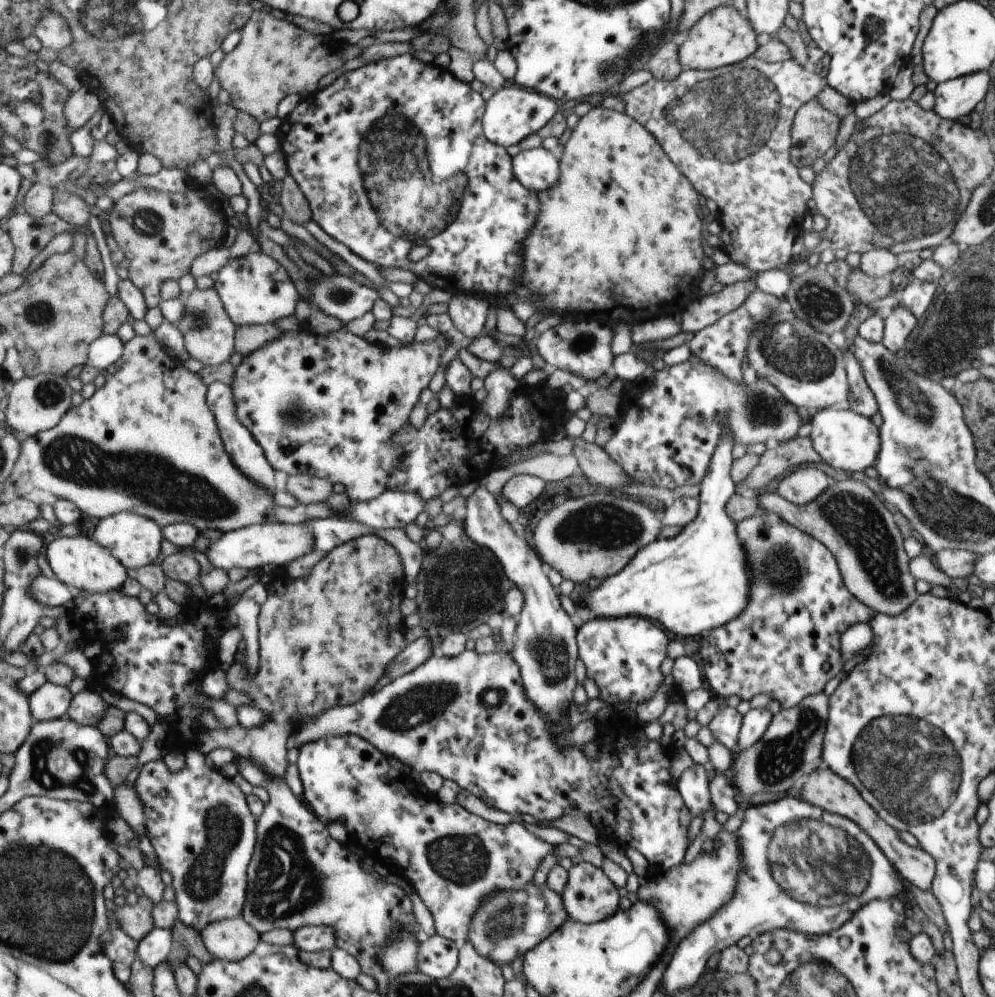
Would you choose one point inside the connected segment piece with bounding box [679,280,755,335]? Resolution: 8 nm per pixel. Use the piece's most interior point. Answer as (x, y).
(706, 310)

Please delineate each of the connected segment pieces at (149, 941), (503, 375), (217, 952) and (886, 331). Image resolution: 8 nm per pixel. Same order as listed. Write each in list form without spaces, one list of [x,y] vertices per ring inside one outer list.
[[[154,928],[138,943],[138,957],[149,968],[155,969],[169,958],[173,943],[172,929]]]
[[[501,366],[491,370],[483,379],[483,387],[487,396],[480,403],[481,410],[485,410],[485,416],[497,420],[507,412],[507,402],[513,396],[513,392],[520,386],[520,383],[511,376],[509,369]]]
[[[242,915],[213,922],[201,933],[216,959],[235,962],[247,958],[262,941],[261,934]]]
[[[898,303],[893,306],[890,314],[883,321],[883,336],[881,344],[891,352],[897,352],[899,348],[903,348],[907,336],[911,334],[913,326],[915,326],[915,316],[907,310],[907,306],[899,306]]]

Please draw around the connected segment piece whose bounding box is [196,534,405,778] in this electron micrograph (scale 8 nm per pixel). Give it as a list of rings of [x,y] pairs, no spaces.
[[[375,534],[361,535],[351,542],[335,547],[325,554],[313,570],[303,578],[293,578],[279,571],[271,574],[266,583],[268,598],[262,604],[259,615],[259,670],[255,678],[249,678],[246,660],[236,660],[227,670],[227,680],[232,689],[251,696],[252,706],[268,716],[267,721],[253,728],[237,724],[235,728],[206,729],[198,739],[197,748],[203,754],[211,754],[218,747],[230,747],[238,757],[243,756],[259,766],[263,766],[271,776],[284,778],[289,762],[288,747],[295,731],[295,725],[303,723],[303,718],[315,718],[336,706],[353,706],[363,700],[388,676],[388,666],[395,661],[395,654],[405,648],[401,634],[401,614],[373,614],[361,618],[385,618],[385,620],[361,620],[357,630],[357,600],[373,602],[383,606],[383,598],[389,598],[395,590],[401,592],[401,560],[391,544]]]

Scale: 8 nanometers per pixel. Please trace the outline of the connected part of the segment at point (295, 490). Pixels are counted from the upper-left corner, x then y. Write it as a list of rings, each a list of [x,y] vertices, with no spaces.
[[[307,474],[288,476],[287,491],[300,504],[323,503],[333,494],[333,482]]]

